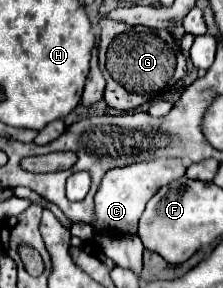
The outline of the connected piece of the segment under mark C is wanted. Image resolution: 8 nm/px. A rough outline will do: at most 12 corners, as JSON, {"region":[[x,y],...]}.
{"region":[[181,159],[105,173],[93,229],[137,233],[147,201],[185,175]]}

